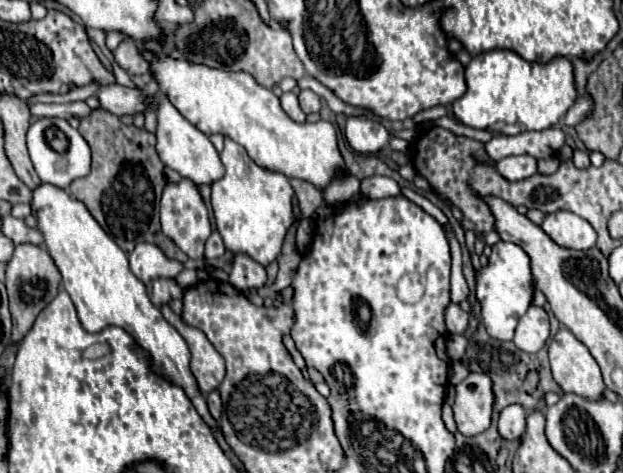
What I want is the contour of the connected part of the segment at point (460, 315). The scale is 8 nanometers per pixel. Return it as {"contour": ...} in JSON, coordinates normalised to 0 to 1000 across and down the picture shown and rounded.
{"contour":[[[722,641],[716,649],[716,691],[719,691],[719,704],[732,704],[732,708],[745,708],[748,696],[751,696],[751,679],[754,679],[754,666],[748,658],[738,653],[738,645],[732,641]]]}

